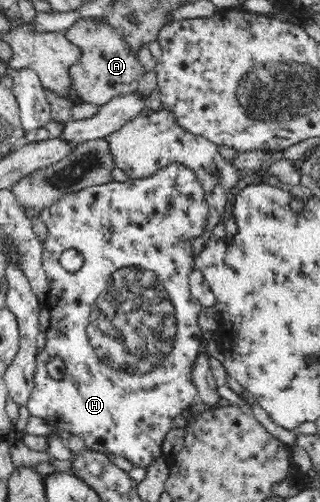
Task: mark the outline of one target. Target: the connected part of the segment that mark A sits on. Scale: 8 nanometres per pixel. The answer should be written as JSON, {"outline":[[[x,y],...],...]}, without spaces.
{"outline":[[[79,16],[64,32],[67,40],[81,49],[81,56],[69,66],[71,95],[77,95],[80,102],[103,106],[116,96],[138,90],[146,69],[141,65],[137,53],[132,52],[125,39],[103,17]]]}

